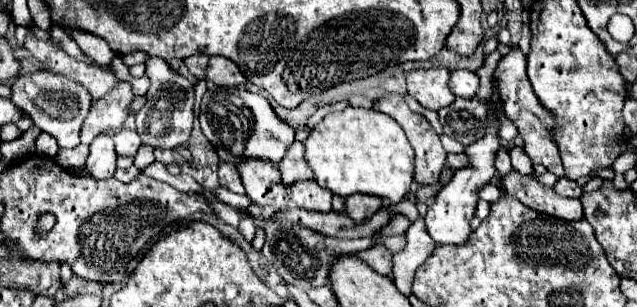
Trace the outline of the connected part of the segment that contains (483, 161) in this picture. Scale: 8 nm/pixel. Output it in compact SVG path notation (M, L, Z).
M489 117L489 133L467 147L467 157L471 159L471 167L465 167L465 169L457 169L455 175L451 177L451 181L437 193L437 197L433 199L433 203L429 205L427 209L427 215L425 215L425 227L427 227L427 233L437 241L437 243L455 243L455 245L461 245L467 241L469 237L469 231L471 231L471 217L475 215L475 205L477 205L477 191L481 185L485 183L491 183L491 179L497 175L495 167L493 167L493 161L495 161L495 153L497 149L501 147L501 143L497 141L497 117Z

